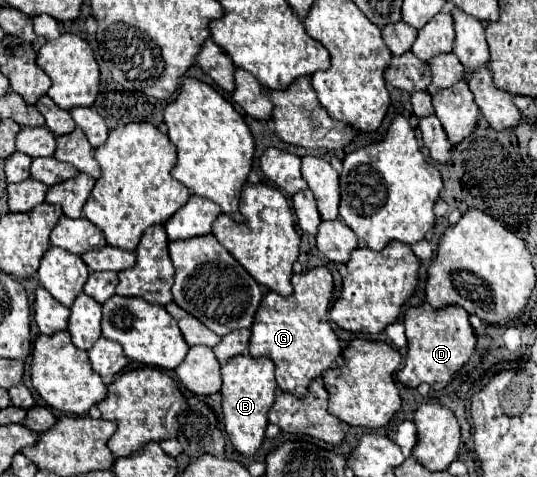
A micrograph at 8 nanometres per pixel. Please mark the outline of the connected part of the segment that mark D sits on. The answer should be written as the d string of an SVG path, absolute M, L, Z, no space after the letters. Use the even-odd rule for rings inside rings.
M458 305L444 309L412 307L404 317L406 337L408 337L408 355L404 367L398 371L398 381L406 387L418 387L420 383L428 383L432 389L440 391L448 387L454 375L470 361L476 349L476 335L470 325L468 313Z

